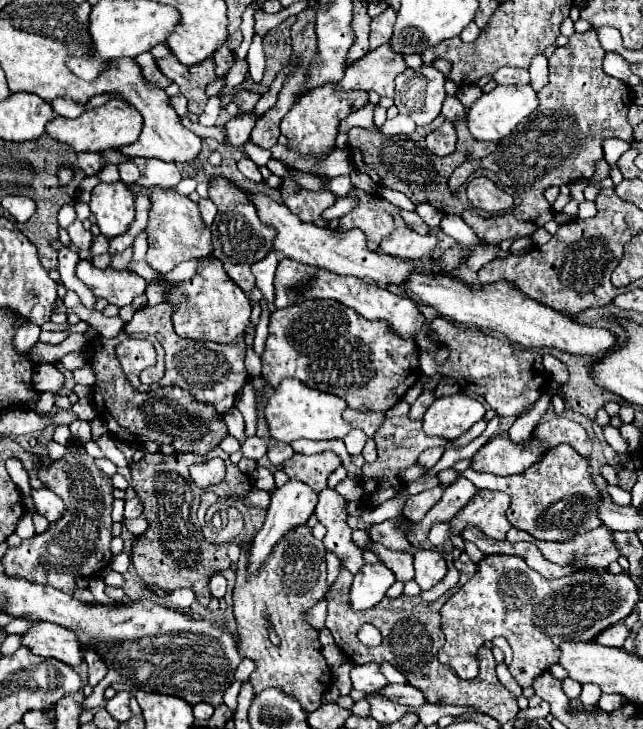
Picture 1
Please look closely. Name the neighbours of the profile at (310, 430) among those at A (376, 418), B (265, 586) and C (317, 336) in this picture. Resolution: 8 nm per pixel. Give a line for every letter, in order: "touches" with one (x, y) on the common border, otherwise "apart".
A: touches (346, 418)
B: apart
C: touches (314, 389)

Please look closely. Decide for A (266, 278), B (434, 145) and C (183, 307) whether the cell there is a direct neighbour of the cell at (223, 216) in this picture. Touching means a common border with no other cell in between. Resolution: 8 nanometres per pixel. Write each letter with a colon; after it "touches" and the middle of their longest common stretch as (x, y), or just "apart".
A: touches (262, 258)
B: apart
C: touches (221, 262)

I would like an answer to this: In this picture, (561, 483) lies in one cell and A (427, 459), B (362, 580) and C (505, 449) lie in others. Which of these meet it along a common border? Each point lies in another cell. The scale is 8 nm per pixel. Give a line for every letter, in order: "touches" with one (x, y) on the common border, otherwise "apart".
A: apart
B: apart
C: touches (512, 474)

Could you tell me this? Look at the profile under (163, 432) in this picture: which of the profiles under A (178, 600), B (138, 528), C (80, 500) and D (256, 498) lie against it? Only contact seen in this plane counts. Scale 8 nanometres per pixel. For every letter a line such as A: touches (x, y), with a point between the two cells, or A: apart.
A: apart
B: apart
C: apart
D: apart

